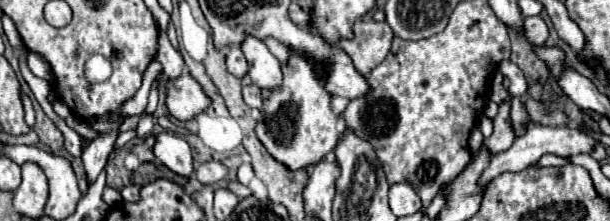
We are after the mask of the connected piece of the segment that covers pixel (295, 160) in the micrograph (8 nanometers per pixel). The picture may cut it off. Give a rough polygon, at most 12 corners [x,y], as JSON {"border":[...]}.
{"border":[[291,52],[257,136],[299,170],[337,144],[317,66]]}

